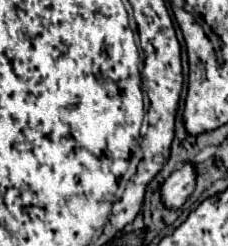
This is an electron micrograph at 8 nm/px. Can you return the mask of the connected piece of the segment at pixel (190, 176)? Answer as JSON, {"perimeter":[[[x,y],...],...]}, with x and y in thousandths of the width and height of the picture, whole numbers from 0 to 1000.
{"perimeter":[[[811,663],[706,760],[706,817],[732,850],[785,850],[855,768],[855,679]]]}

